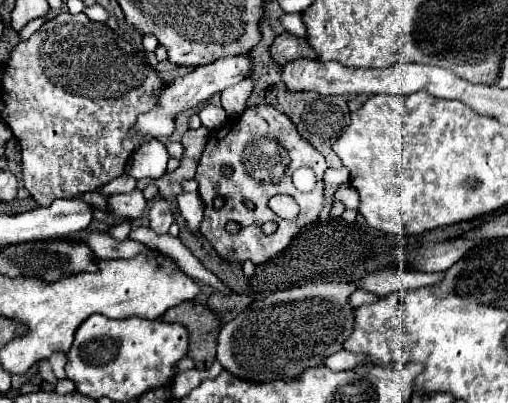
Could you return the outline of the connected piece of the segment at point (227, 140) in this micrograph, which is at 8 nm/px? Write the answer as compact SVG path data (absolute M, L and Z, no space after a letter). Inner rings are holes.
M270 105L248 107L242 113L242 117L210 133L204 153L200 157L196 169L196 181L200 185L198 193L204 201L204 221L200 225L200 233L212 243L216 253L230 263L244 263L246 259L250 259L256 265L266 263L268 259L282 253L306 225L318 221L318 215L326 203L326 185L324 185L326 169L328 165L324 157L310 143L302 141L302 137L294 129L294 123L286 115L282 115ZM224 165L230 165L234 169L230 179L222 175ZM304 165L314 167L314 173L318 177L318 183L310 193L300 193L292 185L292 173ZM254 171L260 171L260 175L254 175ZM282 193L290 195L300 207L300 213L294 221L280 219L268 207L268 201L274 195ZM218 197L224 199L224 205L220 209L214 209L214 199ZM228 221L240 223L242 231L234 237L228 235L226 231ZM266 221L278 223L278 231L274 235L264 235L260 231L260 225L264 225Z

